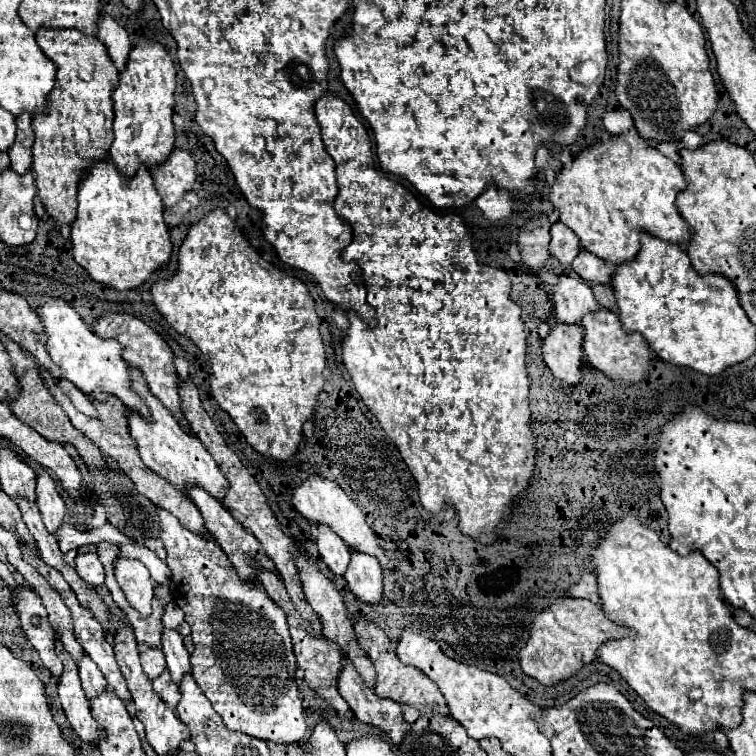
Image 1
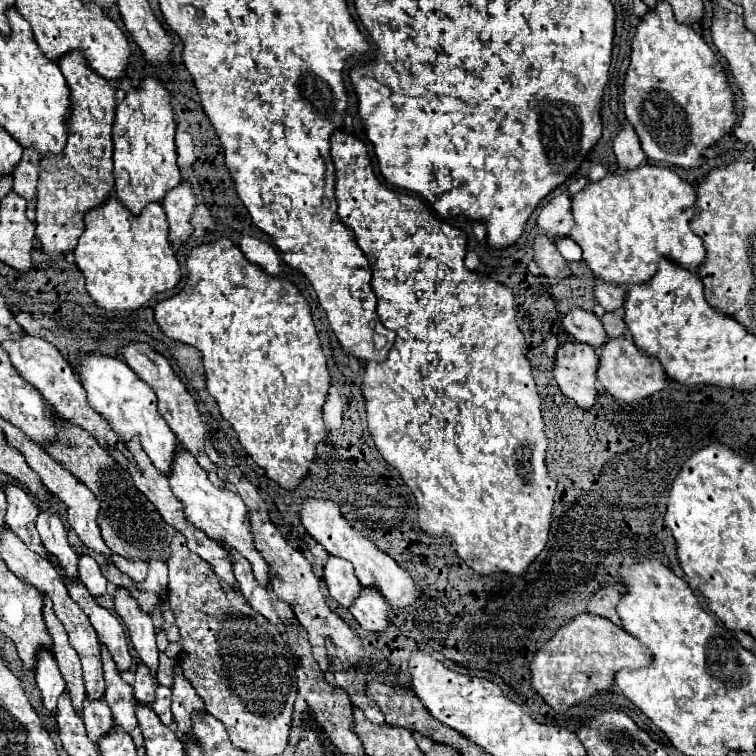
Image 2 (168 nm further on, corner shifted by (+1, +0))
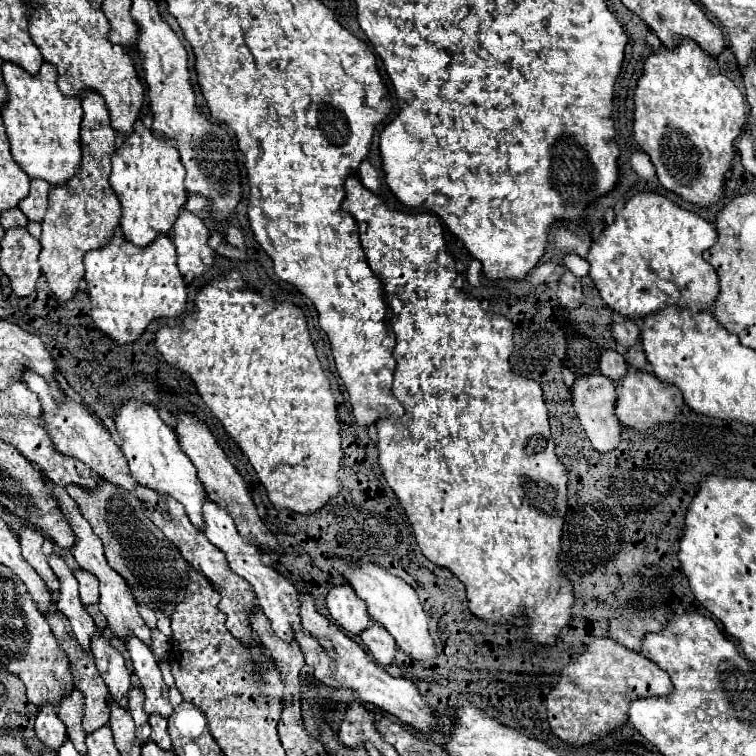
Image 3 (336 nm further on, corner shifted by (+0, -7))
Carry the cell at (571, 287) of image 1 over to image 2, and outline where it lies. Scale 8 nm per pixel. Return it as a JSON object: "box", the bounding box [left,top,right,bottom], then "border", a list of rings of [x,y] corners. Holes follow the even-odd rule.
{"box":[563,308,607,348],"border":[[[573,308],[567,316],[563,316],[563,328],[579,342],[593,348],[601,348],[607,342],[607,332],[601,320],[593,312],[585,312],[581,308]]]}

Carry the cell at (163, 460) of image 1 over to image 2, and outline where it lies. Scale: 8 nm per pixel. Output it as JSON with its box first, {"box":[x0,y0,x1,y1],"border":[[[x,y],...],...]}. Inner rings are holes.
{"box":[169,448,271,588],"border":[[[181,448],[177,452],[169,482],[171,482],[171,490],[185,504],[185,518],[193,526],[205,530],[205,534],[211,540],[219,542],[223,548],[235,548],[245,560],[251,562],[253,576],[257,578],[257,582],[267,588],[269,582],[271,582],[271,572],[269,572],[269,566],[263,562],[261,554],[253,546],[253,538],[251,538],[251,532],[249,532],[251,530],[249,514],[247,514],[247,508],[245,508],[243,500],[235,492],[231,492],[229,488],[215,488],[209,482],[207,472],[197,464],[197,460],[191,454],[187,454],[185,448]]]}

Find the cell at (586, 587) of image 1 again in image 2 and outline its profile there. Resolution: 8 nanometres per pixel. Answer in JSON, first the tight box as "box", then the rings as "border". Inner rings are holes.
{"box":[587,586,623,626],"border":[[[607,586],[607,588],[601,588],[589,600],[587,610],[589,610],[589,614],[603,616],[603,618],[611,620],[615,626],[621,626],[621,618],[619,618],[617,610],[615,610],[615,606],[621,600],[621,596],[623,596],[623,586]]]}

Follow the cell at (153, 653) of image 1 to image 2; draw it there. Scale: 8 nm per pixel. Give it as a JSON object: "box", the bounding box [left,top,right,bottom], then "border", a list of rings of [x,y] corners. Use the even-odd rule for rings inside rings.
{"box":[133,664,157,706],"border":[[[139,664],[135,672],[135,684],[133,684],[133,694],[135,694],[137,704],[151,706],[155,698],[155,688],[157,688],[157,682],[153,682],[149,668],[145,668],[145,664]]]}

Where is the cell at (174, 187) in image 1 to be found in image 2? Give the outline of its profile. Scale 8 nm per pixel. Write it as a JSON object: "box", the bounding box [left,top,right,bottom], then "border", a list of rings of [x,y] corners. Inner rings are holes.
{"box":[163,182,197,244],"border":[[[181,182],[177,188],[171,190],[169,196],[165,196],[163,200],[163,208],[169,220],[169,240],[185,244],[189,240],[189,236],[193,234],[193,226],[191,226],[191,216],[195,212],[197,200],[193,196],[191,184]]]}

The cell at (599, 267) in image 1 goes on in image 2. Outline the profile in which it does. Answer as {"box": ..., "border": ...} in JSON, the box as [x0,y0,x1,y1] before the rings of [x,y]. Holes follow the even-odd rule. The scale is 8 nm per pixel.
{"box":[595,280,629,312],"border":[[[597,280],[595,298],[597,298],[599,306],[605,308],[605,312],[619,312],[619,310],[623,310],[627,290],[629,288],[625,288],[625,286],[609,286],[607,282]]]}

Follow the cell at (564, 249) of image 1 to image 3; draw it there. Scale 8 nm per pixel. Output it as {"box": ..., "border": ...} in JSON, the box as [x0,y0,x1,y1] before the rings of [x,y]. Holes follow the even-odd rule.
{"box":[564,255,588,277],"border":[[[566,255],[564,257],[564,265],[576,275],[576,277],[584,277],[588,275],[588,261],[578,257],[578,255]]]}

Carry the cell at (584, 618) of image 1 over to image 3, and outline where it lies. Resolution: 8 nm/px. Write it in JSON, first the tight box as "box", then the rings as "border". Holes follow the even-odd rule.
{"box":[546,637,672,745],"border":[[[596,637],[562,669],[558,683],[550,689],[546,697],[548,723],[562,741],[584,745],[618,729],[628,719],[632,699],[646,695],[668,695],[670,691],[672,683],[668,673],[654,661],[638,651],[626,649],[610,637]]]}

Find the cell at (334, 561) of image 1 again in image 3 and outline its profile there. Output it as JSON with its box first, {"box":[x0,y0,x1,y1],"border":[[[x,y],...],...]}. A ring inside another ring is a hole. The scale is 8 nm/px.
{"box":[326,583,370,635],"border":[[[348,583],[332,587],[328,591],[326,605],[328,605],[330,617],[348,633],[360,635],[370,625],[366,603],[358,599],[358,595],[354,593],[354,589],[350,589]]]}

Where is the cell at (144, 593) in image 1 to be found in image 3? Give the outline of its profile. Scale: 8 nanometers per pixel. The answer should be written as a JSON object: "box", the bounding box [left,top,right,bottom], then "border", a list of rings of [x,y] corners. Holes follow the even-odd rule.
{"box":[126,633,174,717],"border":[[[130,633],[130,637],[126,637],[126,649],[134,663],[134,673],[140,677],[142,689],[146,693],[146,701],[144,701],[146,713],[148,715],[160,713],[164,717],[170,717],[174,709],[168,701],[168,685],[162,679],[162,673],[158,669],[152,649],[148,645],[144,645],[144,641],[134,637],[132,633]]]}

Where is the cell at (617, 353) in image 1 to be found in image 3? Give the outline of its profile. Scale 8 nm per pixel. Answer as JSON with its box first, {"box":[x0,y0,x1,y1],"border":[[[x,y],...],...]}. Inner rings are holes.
{"box":[616,369,684,431],"border":[[[632,369],[628,371],[622,379],[616,381],[616,393],[618,393],[618,401],[616,401],[616,417],[638,431],[644,431],[648,427],[652,427],[654,423],[668,423],[668,421],[676,421],[684,399],[680,395],[680,391],[670,385],[670,383],[662,383],[656,375],[648,373],[648,371],[640,371],[640,369]]]}

